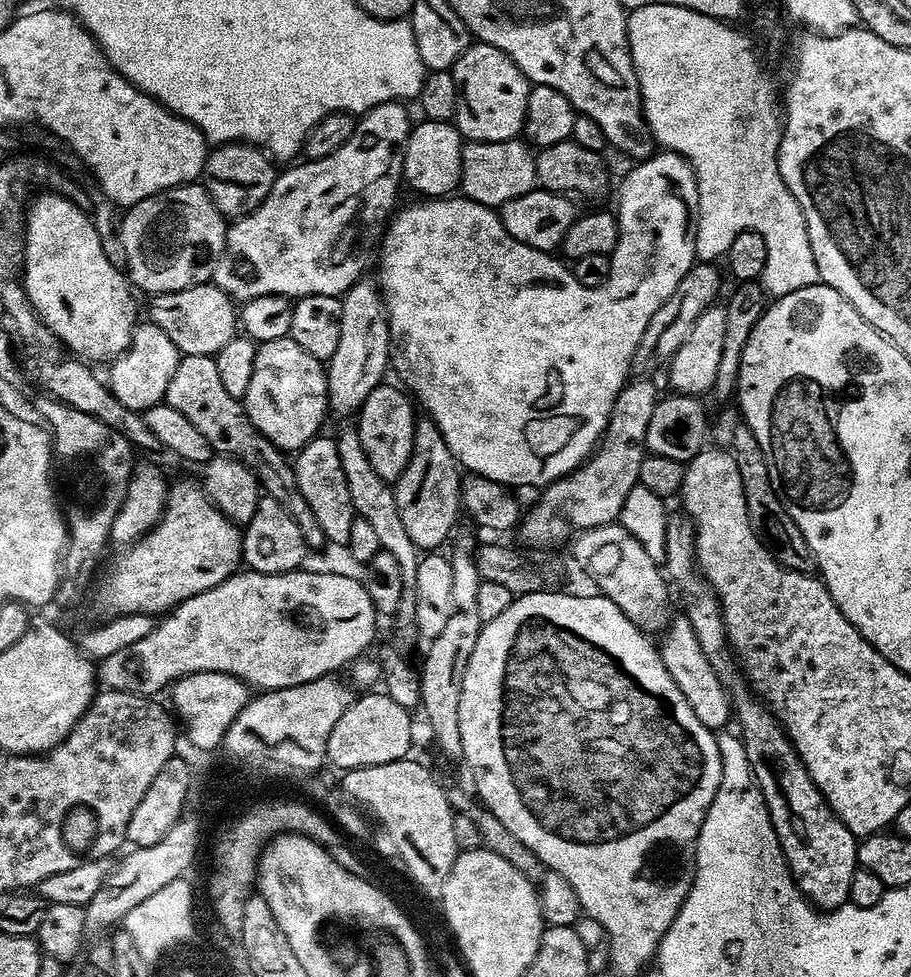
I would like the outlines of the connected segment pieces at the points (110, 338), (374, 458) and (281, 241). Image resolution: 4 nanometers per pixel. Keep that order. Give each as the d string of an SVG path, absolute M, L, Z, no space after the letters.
M52 190L40 195L44 194L45 196L38 197L36 201L33 199L26 212L22 269L25 293L41 322L53 332L61 345L65 344L72 351L69 353L93 365L107 365L128 349L132 341L132 331L138 323L136 300L132 297L133 285L121 269L119 272L112 265L112 260L100 241L100 232L91 220L93 217L83 212L67 196L61 196Z
M382 382L377 388L370 390L366 402L358 413L360 419L358 427L362 438L362 450L366 450L366 458L370 458L370 466L374 466L378 478L394 482L408 464L418 416L417 413L412 413L414 404L409 393L395 383L394 385L388 383Z
M399 100L382 102L357 119L354 134L350 134L348 141L338 146L334 154L317 160L305 159L304 164L296 162L285 167L288 169L277 175L270 194L266 194L262 203L250 214L228 224L224 252L212 275L214 283L236 302L270 294L289 298L314 294L343 297L348 287L362 276L359 258L348 256L352 252L348 240L356 236L355 224L383 225L397 207L396 191L402 188L404 175L404 147L414 123L404 108L407 107Z

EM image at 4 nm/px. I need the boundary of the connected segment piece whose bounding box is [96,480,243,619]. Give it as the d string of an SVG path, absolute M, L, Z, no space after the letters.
M180 480L169 487L164 512L158 524L147 536L141 537L135 544L121 552L123 553L109 570L108 578L102 579L98 586L96 606L99 612L107 619L134 614L160 616L171 611L186 598L213 589L226 577L233 575L242 560L243 535L237 525L217 510L197 481L195 483L192 480Z

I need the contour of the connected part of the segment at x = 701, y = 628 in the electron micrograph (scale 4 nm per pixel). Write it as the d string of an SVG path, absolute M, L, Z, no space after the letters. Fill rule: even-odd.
M672 514L668 518L663 571L674 588L674 583L676 583L676 588L680 591L680 600L684 603L683 615L688 617L690 626L694 626L694 634L698 634L702 654L706 654L706 658L710 658L710 666L714 666L716 673L721 676L725 685L730 689L730 703L734 709L735 723L740 723L741 730L739 729L739 731L742 733L746 758L750 758L752 773L757 786L760 787L760 793L764 796L770 814L770 822L776 831L784 861L787 862L788 869L792 872L792 879L795 880L800 888L800 893L808 899L808 903L812 907L821 910L840 908L843 904L848 903L850 878L854 878L858 867L856 862L858 837L850 830L846 830L846 826L836 817L834 810L830 810L826 798L818 790L818 786L814 786L806 766L801 762L800 755L796 753L795 746L789 742L788 735L781 728L779 720L753 695L749 685L739 675L735 676L735 672L738 672L738 661L728 643L728 631L724 629L724 615L720 610L720 599L716 597L716 591L710 587L708 581L697 571L696 532L692 529L692 519L686 514L679 515Z

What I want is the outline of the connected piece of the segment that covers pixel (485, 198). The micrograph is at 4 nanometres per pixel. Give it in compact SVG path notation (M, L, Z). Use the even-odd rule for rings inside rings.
M519 139L503 140L502 142L473 140L465 143L462 150L462 174L460 175L459 191L467 199L496 210L501 204L510 202L510 198L518 198L522 194L532 191L533 188L537 187L537 184L536 157L533 149L527 143L521 142Z

